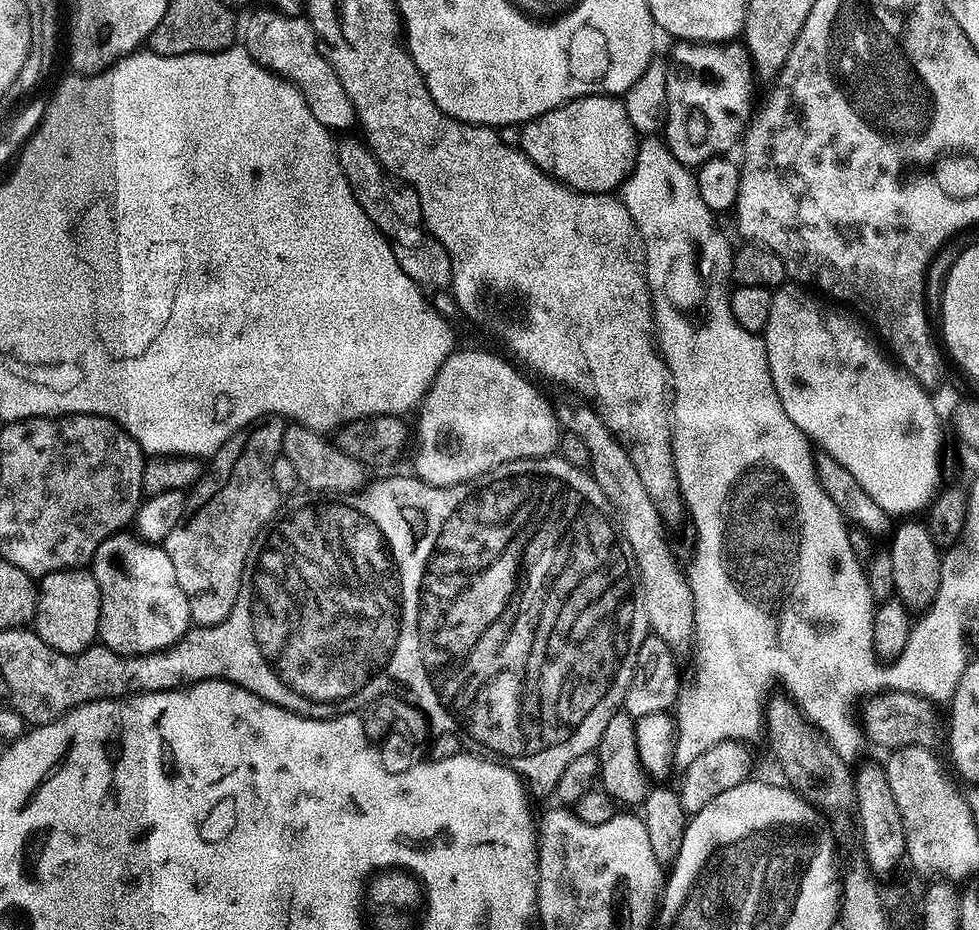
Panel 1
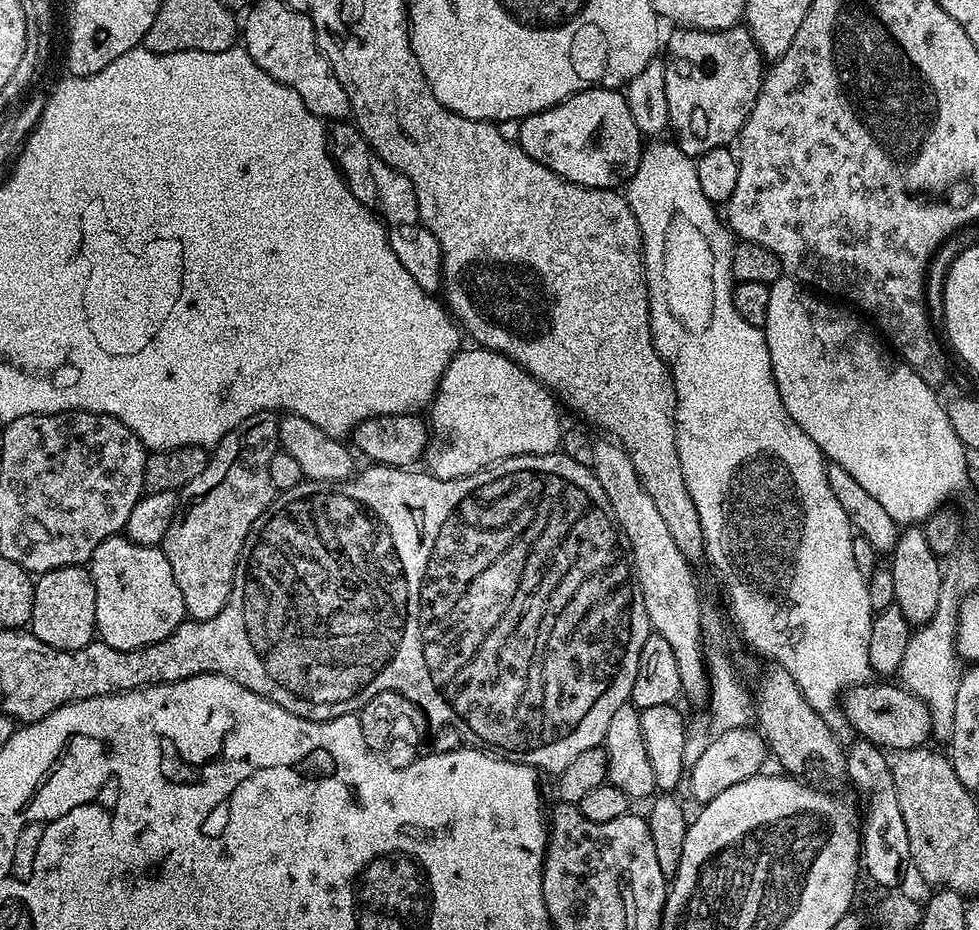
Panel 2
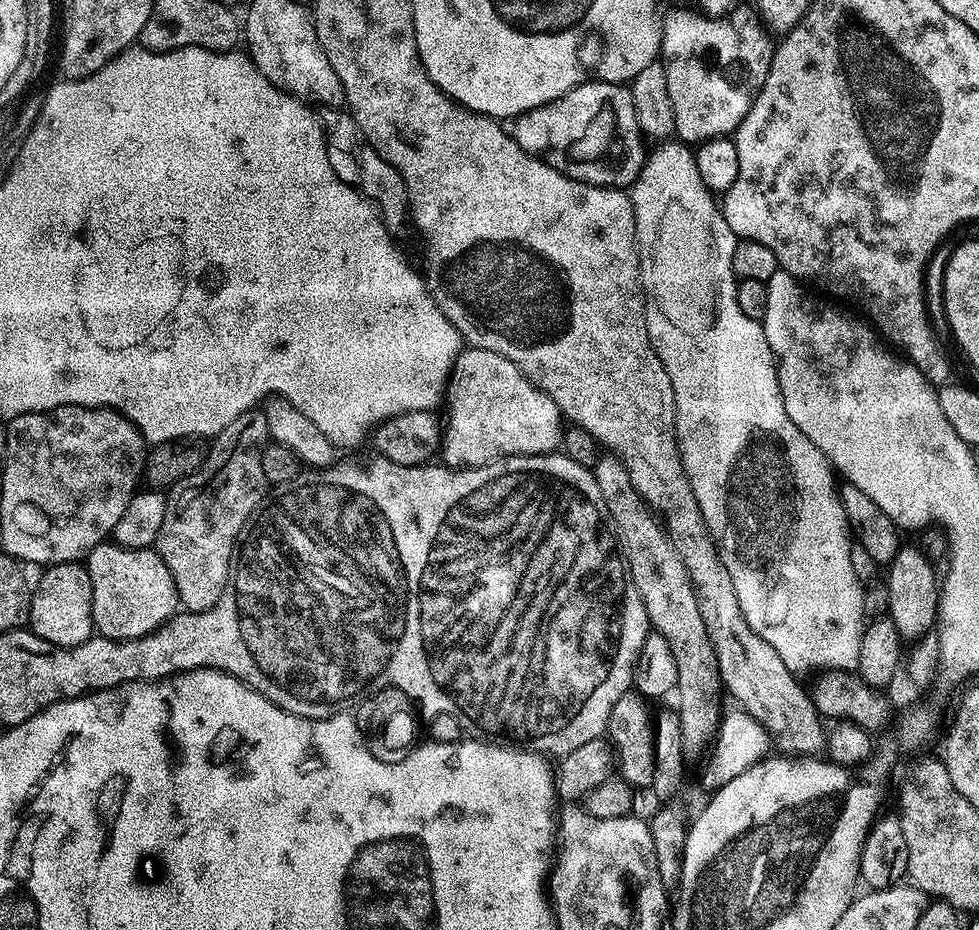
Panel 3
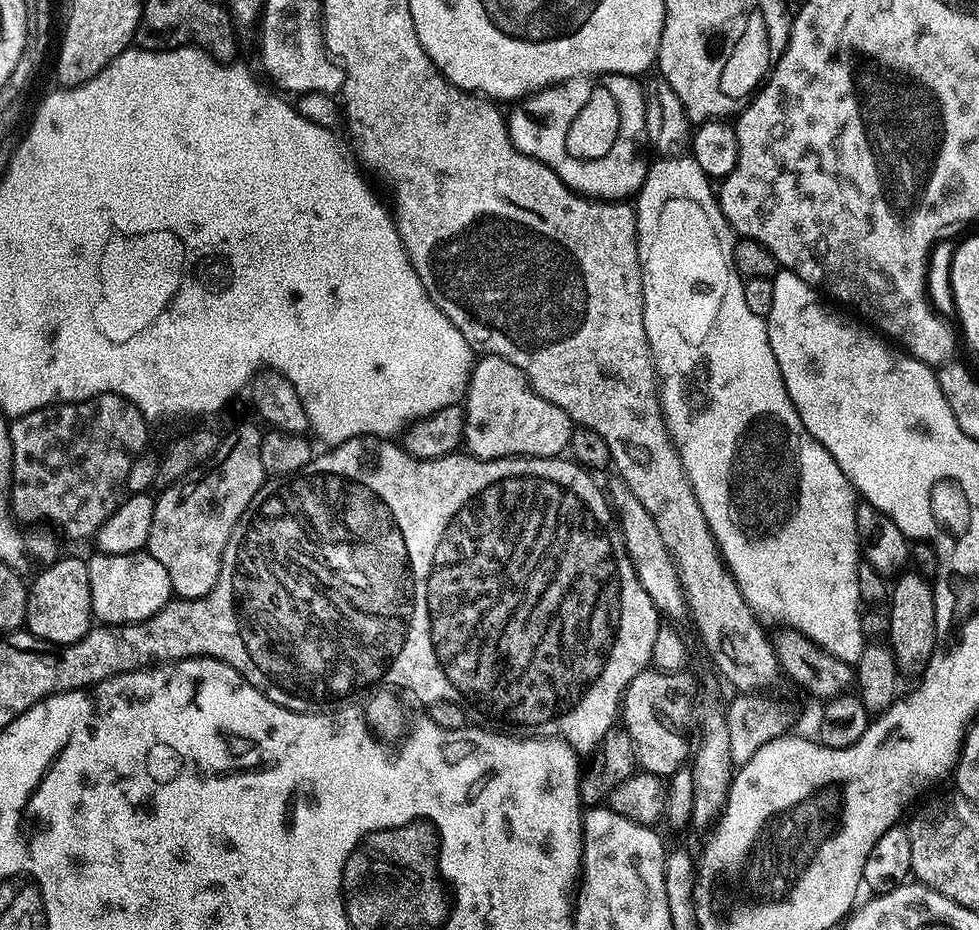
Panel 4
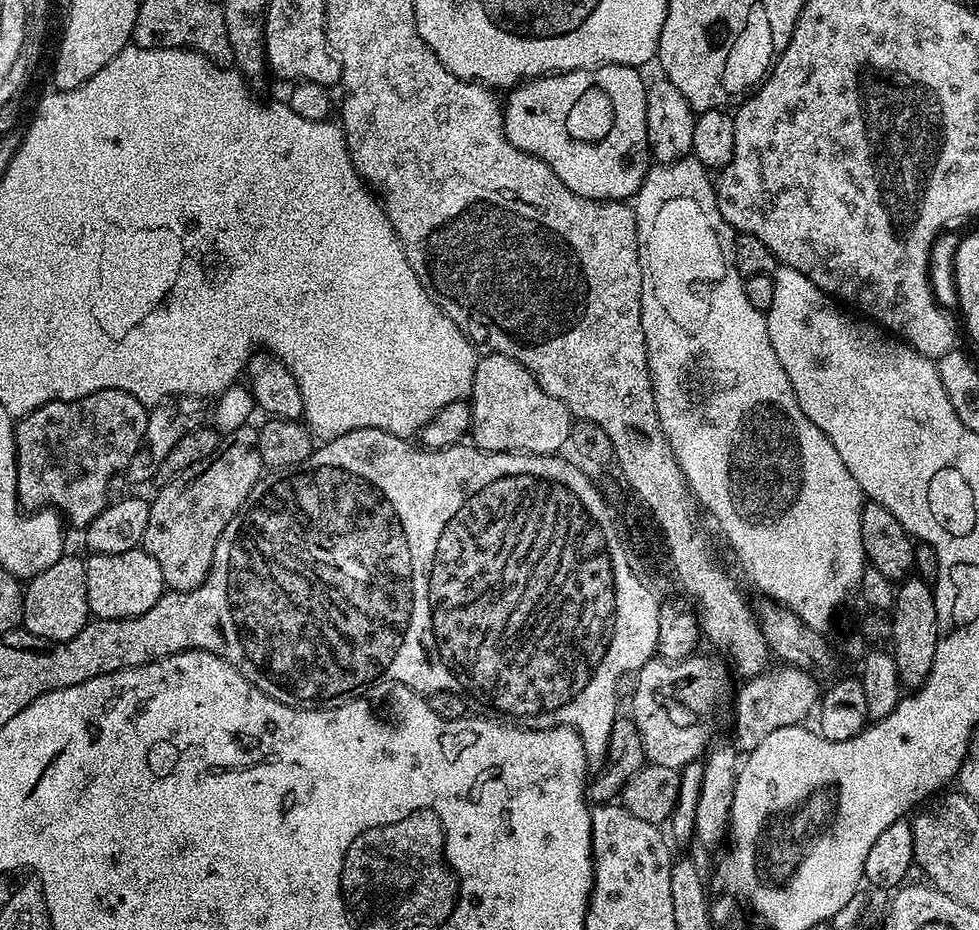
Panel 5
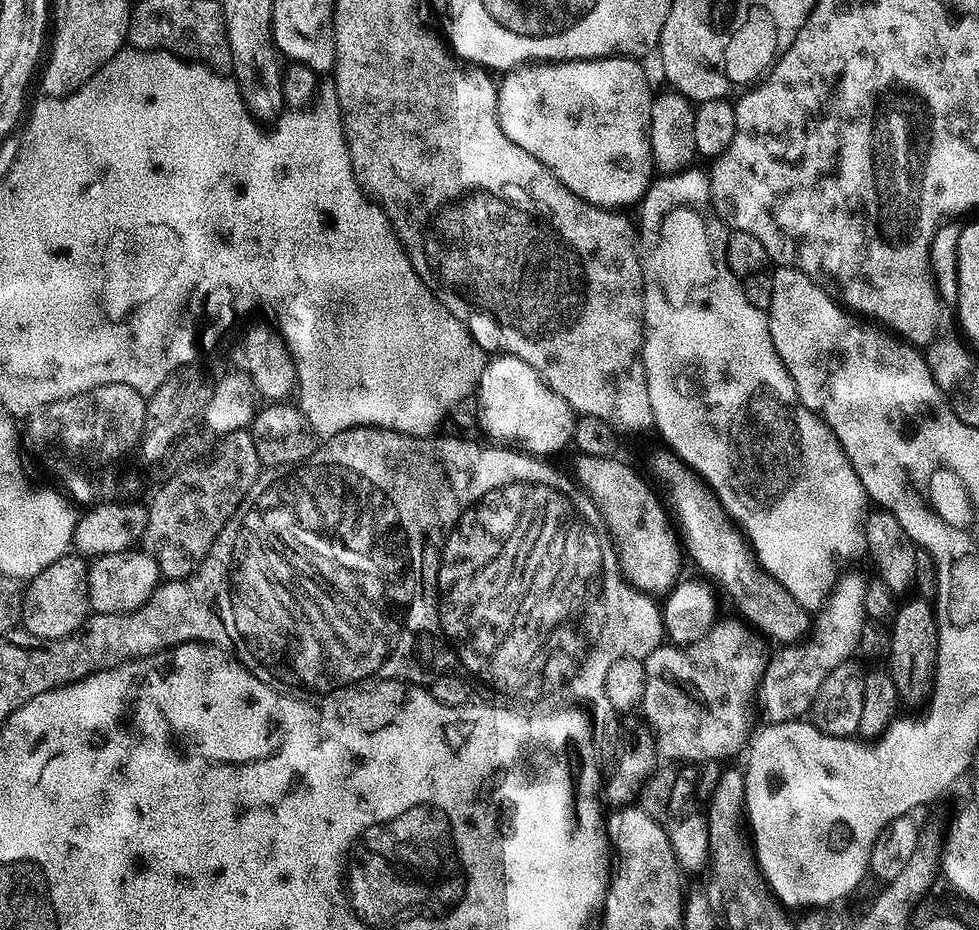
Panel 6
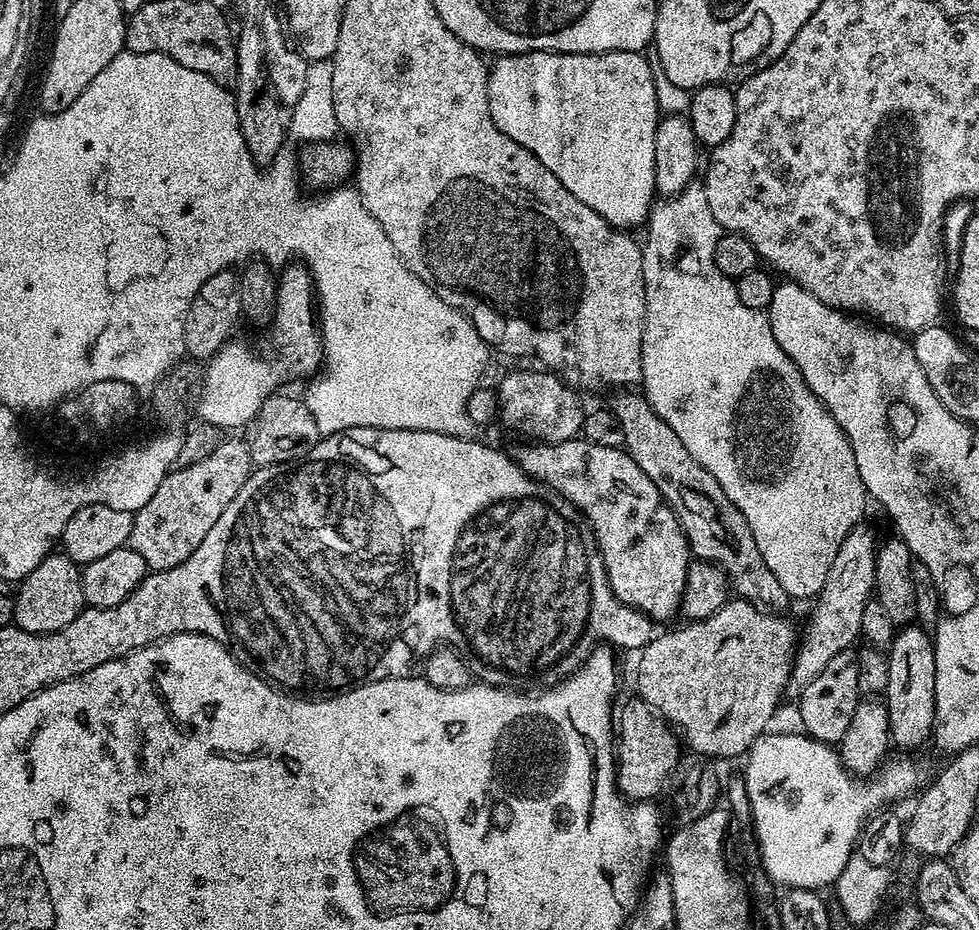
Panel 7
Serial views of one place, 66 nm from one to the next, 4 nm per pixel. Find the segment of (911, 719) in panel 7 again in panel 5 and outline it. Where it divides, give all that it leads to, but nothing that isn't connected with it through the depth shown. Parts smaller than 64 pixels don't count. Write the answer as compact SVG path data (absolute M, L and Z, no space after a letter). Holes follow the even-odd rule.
M919 578L905 579L895 589L895 605L890 612L890 619L890 653L896 660L901 685L908 690L919 690L928 680L936 653L936 597L929 581Z

